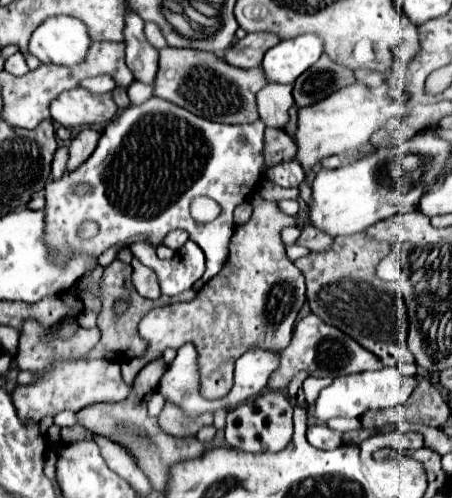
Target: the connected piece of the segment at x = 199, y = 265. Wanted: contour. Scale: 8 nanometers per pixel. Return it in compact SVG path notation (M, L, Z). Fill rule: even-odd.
M187 241L181 249L177 249L169 261L161 261L155 255L155 247L149 243L133 243L129 249L133 257L157 273L161 293L169 297L187 291L205 271L205 255L193 241Z

